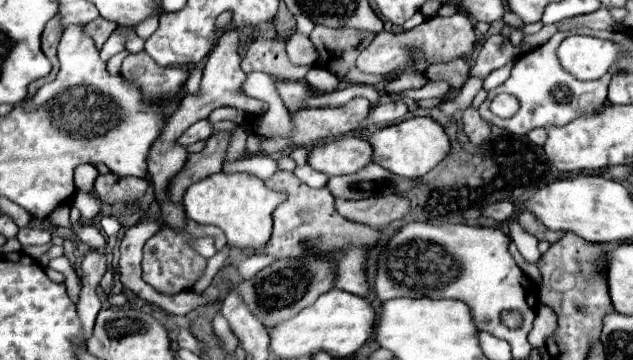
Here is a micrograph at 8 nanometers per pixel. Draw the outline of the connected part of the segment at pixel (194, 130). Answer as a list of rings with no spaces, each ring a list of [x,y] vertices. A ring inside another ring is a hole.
[[[204,118],[204,120],[198,120],[196,124],[192,124],[182,136],[180,136],[180,142],[182,146],[188,146],[192,142],[198,142],[198,140],[208,140],[212,136],[212,124]]]

